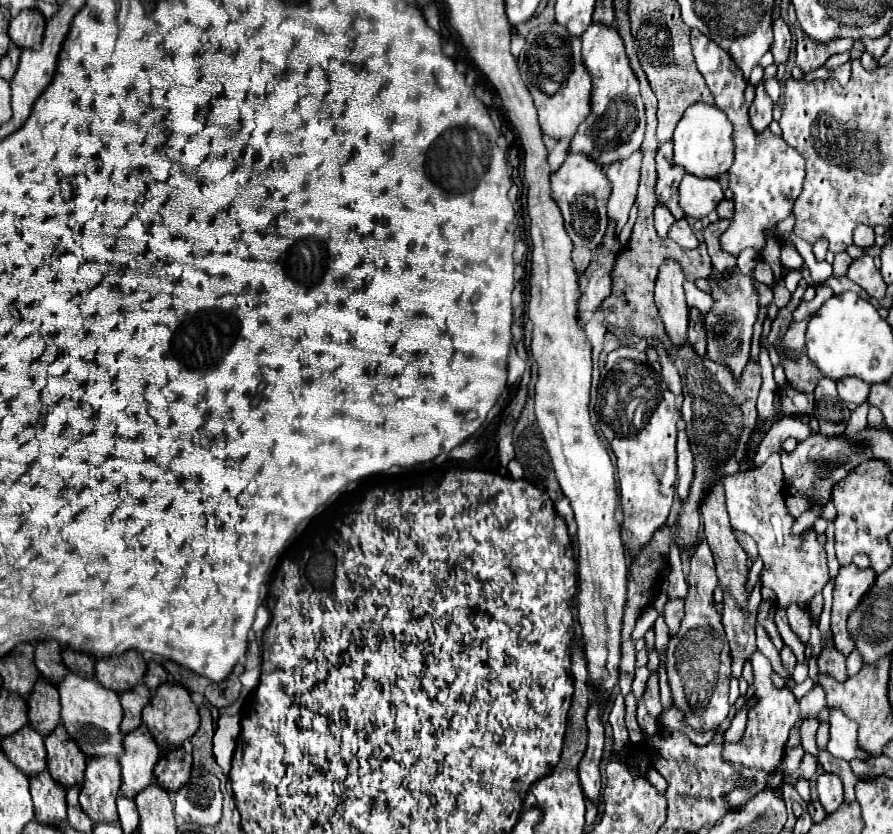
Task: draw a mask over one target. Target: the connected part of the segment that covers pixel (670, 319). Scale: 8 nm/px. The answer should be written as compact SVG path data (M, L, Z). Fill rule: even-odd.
M665 262L659 268L657 284L655 284L655 304L659 308L659 316L665 324L665 334L671 344L679 348L687 342L687 326L689 326L689 306L683 294L683 272L677 262Z

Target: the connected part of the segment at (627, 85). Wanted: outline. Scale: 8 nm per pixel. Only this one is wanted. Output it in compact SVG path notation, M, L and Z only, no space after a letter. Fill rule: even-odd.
M591 24L589 30L581 36L583 40L583 66L591 74L593 90L591 90L591 114L579 126L575 138L569 144L569 152L581 152L597 166L605 168L621 158L629 158L629 154L637 152L643 142L645 132L645 106L639 94L639 82L635 72L629 66L623 40L613 26Z

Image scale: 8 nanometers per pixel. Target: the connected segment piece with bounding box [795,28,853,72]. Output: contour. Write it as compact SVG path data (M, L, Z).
M799 28L795 34L797 34L795 62L803 72L821 68L831 54L851 50L851 44L853 44L853 40L849 40L849 38L841 38L841 40L833 40L833 42L815 42Z

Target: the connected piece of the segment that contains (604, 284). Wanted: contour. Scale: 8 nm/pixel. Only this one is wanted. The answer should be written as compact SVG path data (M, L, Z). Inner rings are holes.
M607 226L601 246L595 250L589 268L579 278L579 316L595 312L601 306L601 302L611 294L611 270L619 248L621 244L615 240L613 226Z

